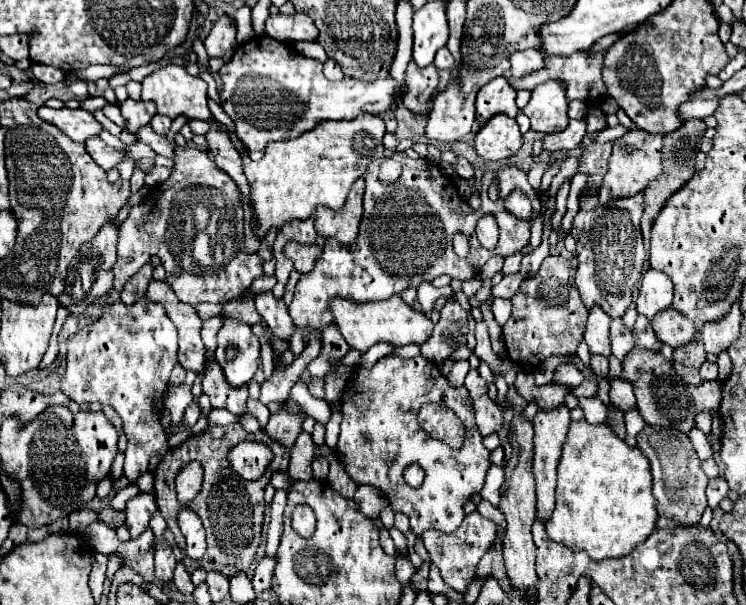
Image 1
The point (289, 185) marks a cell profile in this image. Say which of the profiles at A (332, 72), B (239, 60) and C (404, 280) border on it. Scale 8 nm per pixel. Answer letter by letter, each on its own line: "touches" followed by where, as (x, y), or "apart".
A: apart
B: touches (319, 123)
C: touches (368, 164)

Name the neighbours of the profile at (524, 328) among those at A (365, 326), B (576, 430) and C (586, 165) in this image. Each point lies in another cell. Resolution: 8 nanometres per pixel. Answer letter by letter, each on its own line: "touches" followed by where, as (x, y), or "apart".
A: apart
B: apart
C: touches (576, 286)

